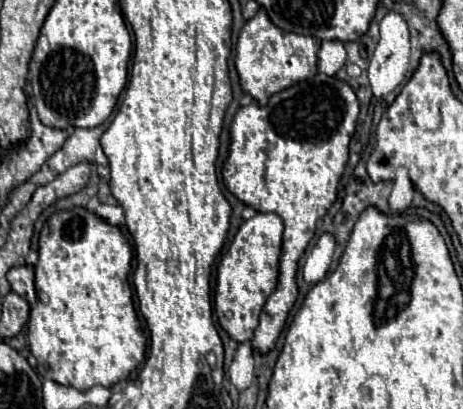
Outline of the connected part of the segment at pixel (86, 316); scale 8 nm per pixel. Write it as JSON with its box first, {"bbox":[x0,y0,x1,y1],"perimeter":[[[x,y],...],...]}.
{"bbox":[28,208,146,390],"perimeter":[[[74,208],[72,212],[58,212],[54,216],[48,218],[46,226],[40,232],[40,248],[38,248],[38,262],[36,262],[36,294],[38,294],[38,302],[36,306],[30,310],[30,320],[28,320],[28,346],[30,352],[34,354],[36,362],[38,362],[38,374],[46,380],[58,382],[62,386],[70,386],[76,390],[90,390],[94,386],[104,386],[104,388],[112,388],[114,384],[126,380],[130,376],[130,372],[134,372],[142,360],[144,360],[144,350],[146,350],[146,336],[142,332],[140,320],[136,316],[134,310],[134,302],[132,302],[132,286],[130,286],[130,270],[132,270],[132,250],[128,240],[122,236],[122,232],[116,226],[106,224],[104,220],[100,220],[98,216],[94,216],[92,212],[88,212],[86,208]]]}

